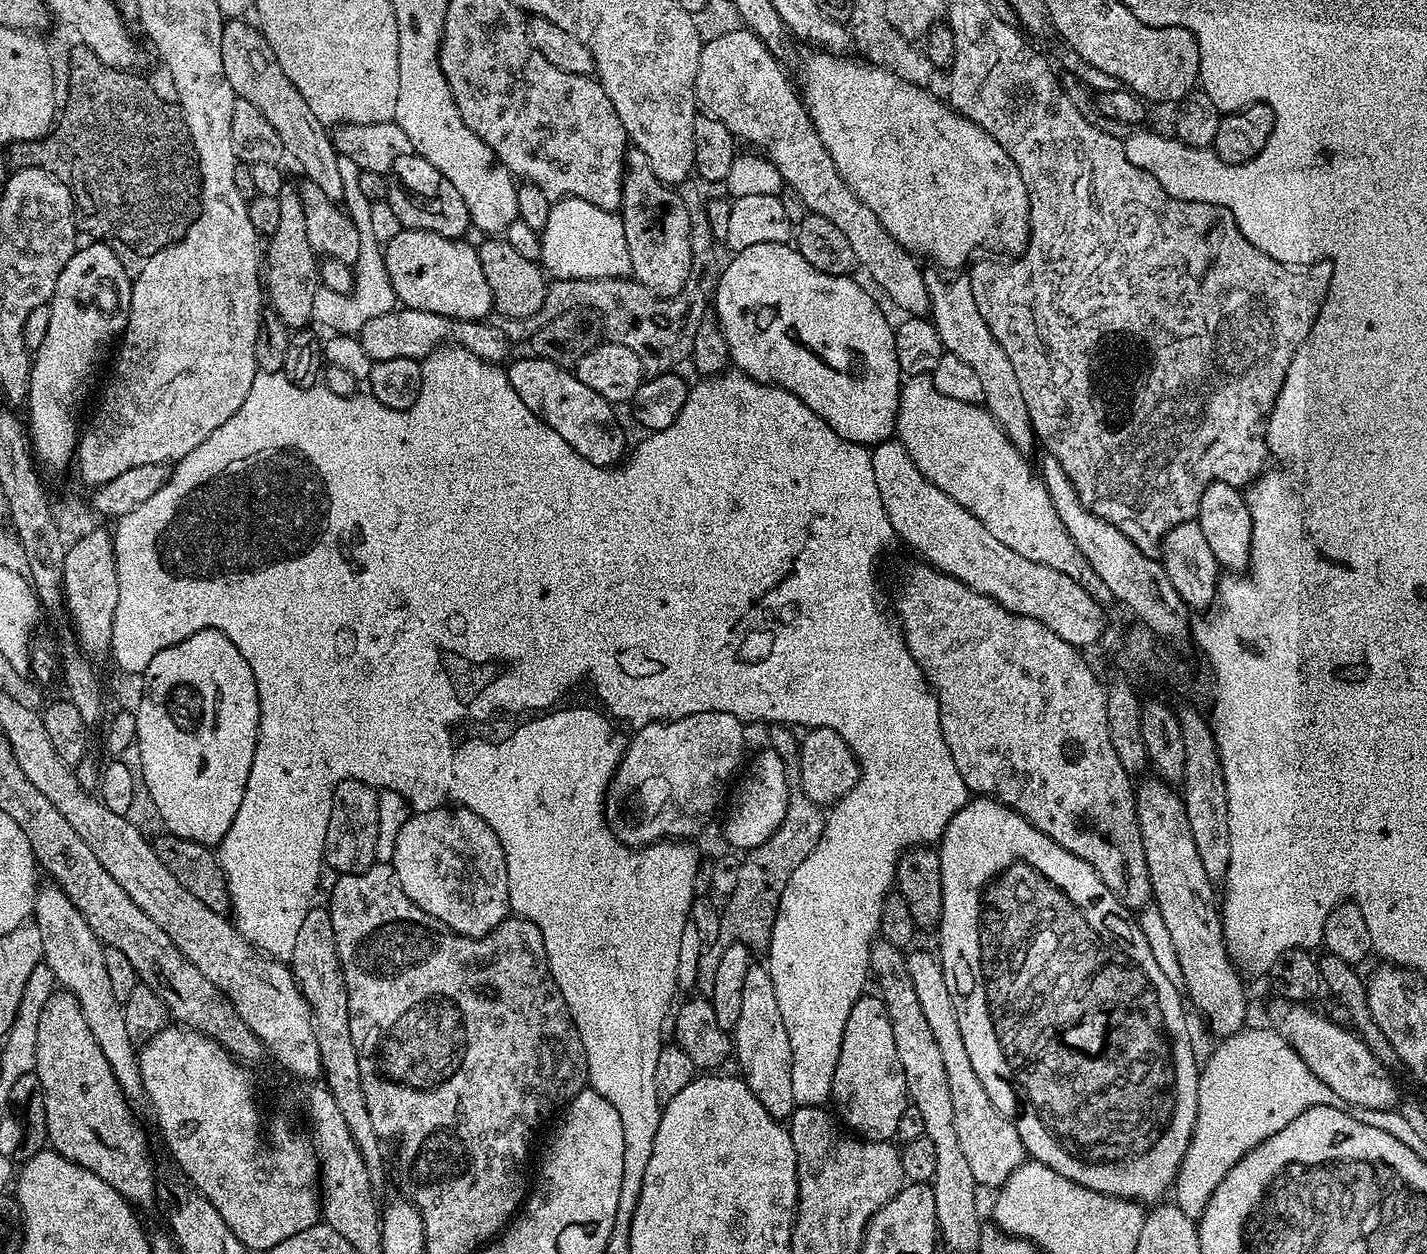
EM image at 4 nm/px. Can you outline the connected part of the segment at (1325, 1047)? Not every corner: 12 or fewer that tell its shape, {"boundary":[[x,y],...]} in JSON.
{"boundary":[[1273,998],[1267,1023],[1352,1108],[1392,1110],[1393,1073],[1351,1027]]}

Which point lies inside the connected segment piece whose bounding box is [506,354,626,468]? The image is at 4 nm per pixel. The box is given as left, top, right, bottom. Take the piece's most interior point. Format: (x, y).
(555, 395)

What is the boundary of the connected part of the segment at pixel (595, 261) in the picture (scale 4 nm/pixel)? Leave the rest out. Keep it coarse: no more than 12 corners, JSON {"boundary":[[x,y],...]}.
{"boundary":[[553,203],[552,264],[584,280],[632,276],[624,221]]}

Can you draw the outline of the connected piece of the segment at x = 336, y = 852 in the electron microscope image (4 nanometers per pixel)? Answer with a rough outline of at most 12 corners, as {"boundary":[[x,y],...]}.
{"boundary":[[362,781],[337,785],[324,859],[366,870],[377,863],[378,802]]}

